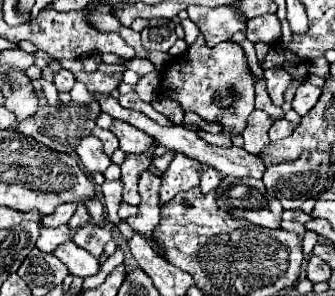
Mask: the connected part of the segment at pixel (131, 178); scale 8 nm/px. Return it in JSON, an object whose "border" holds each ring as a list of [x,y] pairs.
{"border":[[[149,148],[147,152],[141,154],[129,154],[125,158],[125,162],[121,164],[121,182],[123,182],[123,202],[127,204],[137,204],[137,200],[141,200],[139,192],[137,192],[137,182],[139,176],[149,170],[151,164],[151,156],[153,156],[153,148]]]}

